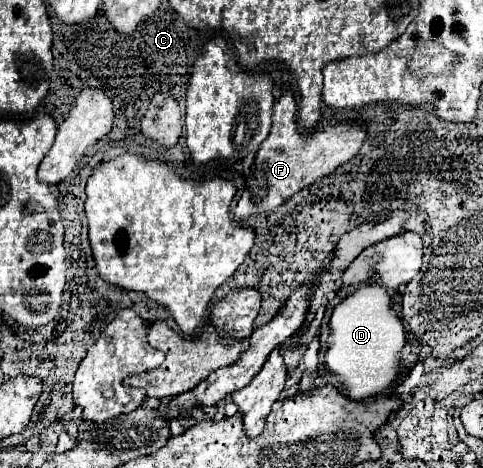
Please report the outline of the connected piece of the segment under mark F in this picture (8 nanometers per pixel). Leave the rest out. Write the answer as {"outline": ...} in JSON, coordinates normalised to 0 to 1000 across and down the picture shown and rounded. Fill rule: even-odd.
{"outline":[[[590,197],[582,214],[569,218],[565,226],[565,274],[528,333],[520,372],[507,389],[507,406],[487,444],[491,470],[507,470],[528,457],[549,457],[561,444],[578,444],[611,410],[636,402],[656,385],[669,385],[698,355],[727,342],[743,325],[752,295],[747,269],[731,274],[723,265],[702,265],[669,278],[644,278],[644,291],[631,291],[640,286],[640,278],[623,278],[615,269],[611,244],[615,244],[611,209],[602,197]]]}

